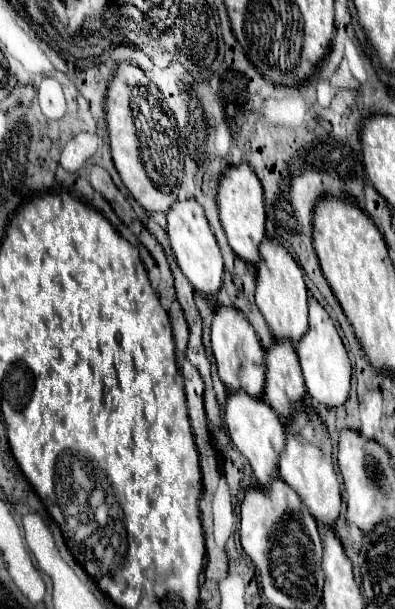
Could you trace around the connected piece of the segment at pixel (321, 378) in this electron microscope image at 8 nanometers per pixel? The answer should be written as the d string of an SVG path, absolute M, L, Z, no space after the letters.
M310 299L310 329L308 333L296 343L296 355L300 359L300 367L306 379L306 389L310 397L326 407L340 407L346 403L348 393L350 393L350 375L352 375L352 365L348 359L348 353L344 349L344 343L324 311L324 307L316 301Z

